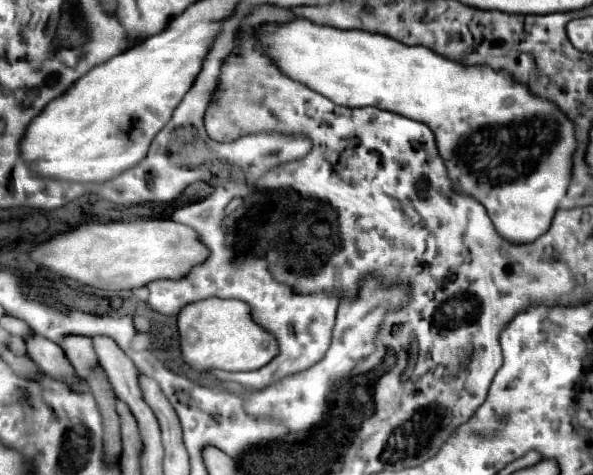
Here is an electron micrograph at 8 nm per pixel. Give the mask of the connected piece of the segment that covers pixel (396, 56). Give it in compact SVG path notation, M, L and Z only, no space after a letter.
M297 19L287 25L261 25L257 29L257 39L265 53L275 59L279 69L285 69L285 73L297 77L297 81L325 95L333 103L345 107L371 105L425 123L435 135L453 189L477 199L507 241L529 243L549 229L559 203L569 189L573 155L577 149L575 125L557 103L537 97L507 71L495 71L487 65L461 65L427 47L409 47L391 37L367 31L337 31L333 27Z

